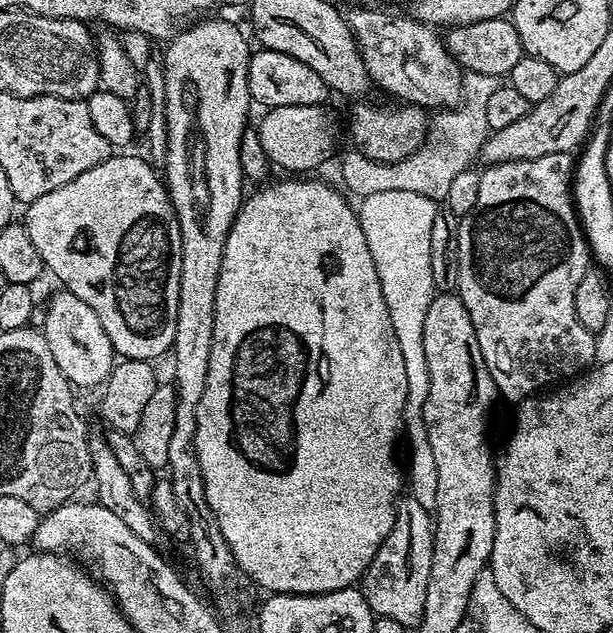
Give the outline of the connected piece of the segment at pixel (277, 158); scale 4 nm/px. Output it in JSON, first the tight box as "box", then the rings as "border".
{"box":[257,105,338,172],"border":[[[316,105],[271,107],[257,129],[269,163],[292,172],[304,172],[328,161],[338,146],[338,126],[327,110],[327,107]]]}

